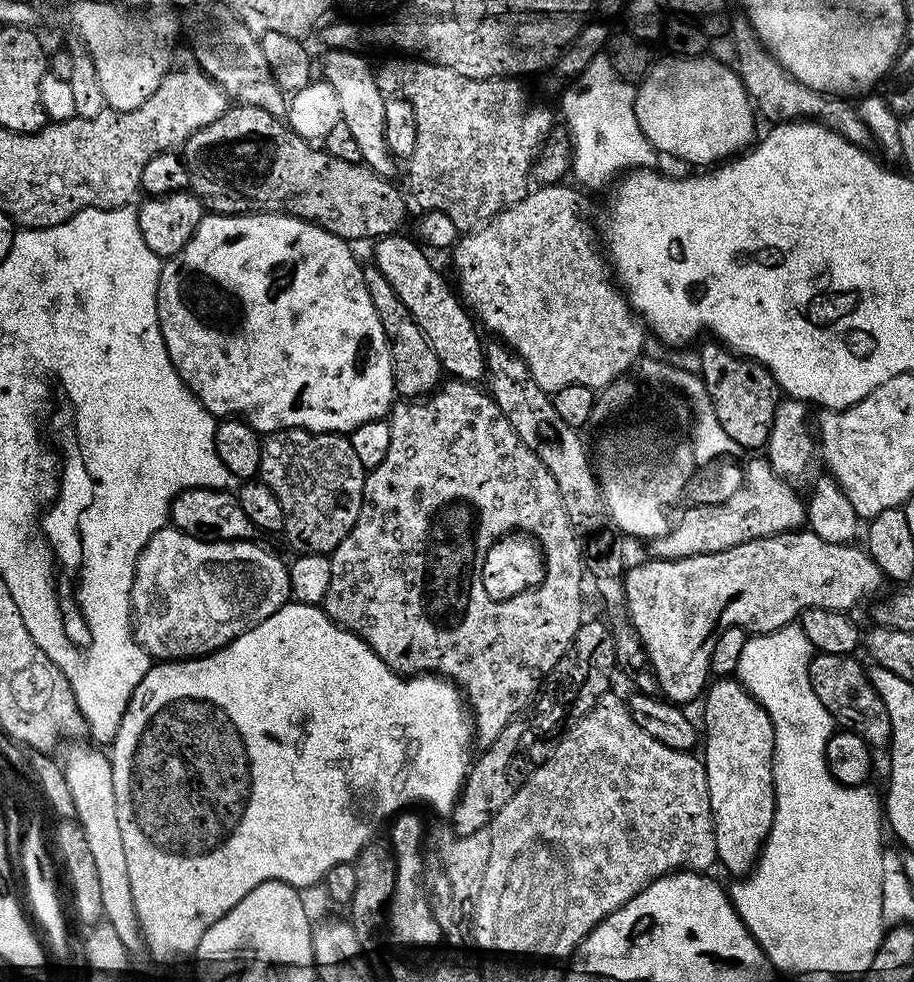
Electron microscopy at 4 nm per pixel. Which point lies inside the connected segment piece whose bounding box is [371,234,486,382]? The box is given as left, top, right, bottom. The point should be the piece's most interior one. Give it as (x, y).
(438, 309)

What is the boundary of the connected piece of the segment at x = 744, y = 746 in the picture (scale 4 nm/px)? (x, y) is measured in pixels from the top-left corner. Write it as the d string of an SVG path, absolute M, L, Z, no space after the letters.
M716 678L707 685L703 693L704 700L704 728L702 724L702 759L706 778L710 786L710 810L712 811L712 821L714 822L714 834L716 835L716 859L728 872L733 872L733 877L743 878L756 867L756 858L760 851L764 849L766 838L770 834L770 826L774 822L774 806L776 805L776 795L774 794L774 770L772 769L772 759L774 758L774 726L770 722L770 714L761 706L750 693L745 690L744 685L736 678Z

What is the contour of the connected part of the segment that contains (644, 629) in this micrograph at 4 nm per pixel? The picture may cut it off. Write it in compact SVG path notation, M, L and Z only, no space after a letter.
M797 530L794 532L780 532L777 536L767 536L758 538L750 542L742 542L738 546L730 546L730 550L718 550L710 554L698 554L697 556L687 556L677 560L662 560L659 558L648 558L645 564L636 564L627 569L624 574L624 590L626 603L628 604L628 617L632 620L632 625L638 630L638 638L642 638L644 649L648 655L648 662L656 680L660 683L660 692L671 703L677 706L688 706L692 699L699 697L705 691L710 680L711 655L714 653L715 643L719 636L728 627L740 627L748 634L759 634L762 632L773 632L779 628L793 623L808 608L829 608L835 612L848 612L859 602L863 596L875 597L883 584L886 584L884 573L873 562L867 551L863 547L856 548L855 543L835 544L826 542L826 538L818 538L811 530Z

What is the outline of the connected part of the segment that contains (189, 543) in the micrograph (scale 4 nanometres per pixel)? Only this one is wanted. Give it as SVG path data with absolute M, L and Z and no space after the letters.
M166 526L155 532L146 542L141 550L140 557L134 570L134 586L132 587L132 632L148 655L160 662L171 662L173 660L193 660L196 656L208 656L217 652L219 648L225 648L234 638L238 638L246 630L258 626L274 610L281 608L283 604L289 603L290 593L288 591L288 564L280 561L268 548L263 548L256 540L210 540L199 536L191 536L180 532L177 528Z

